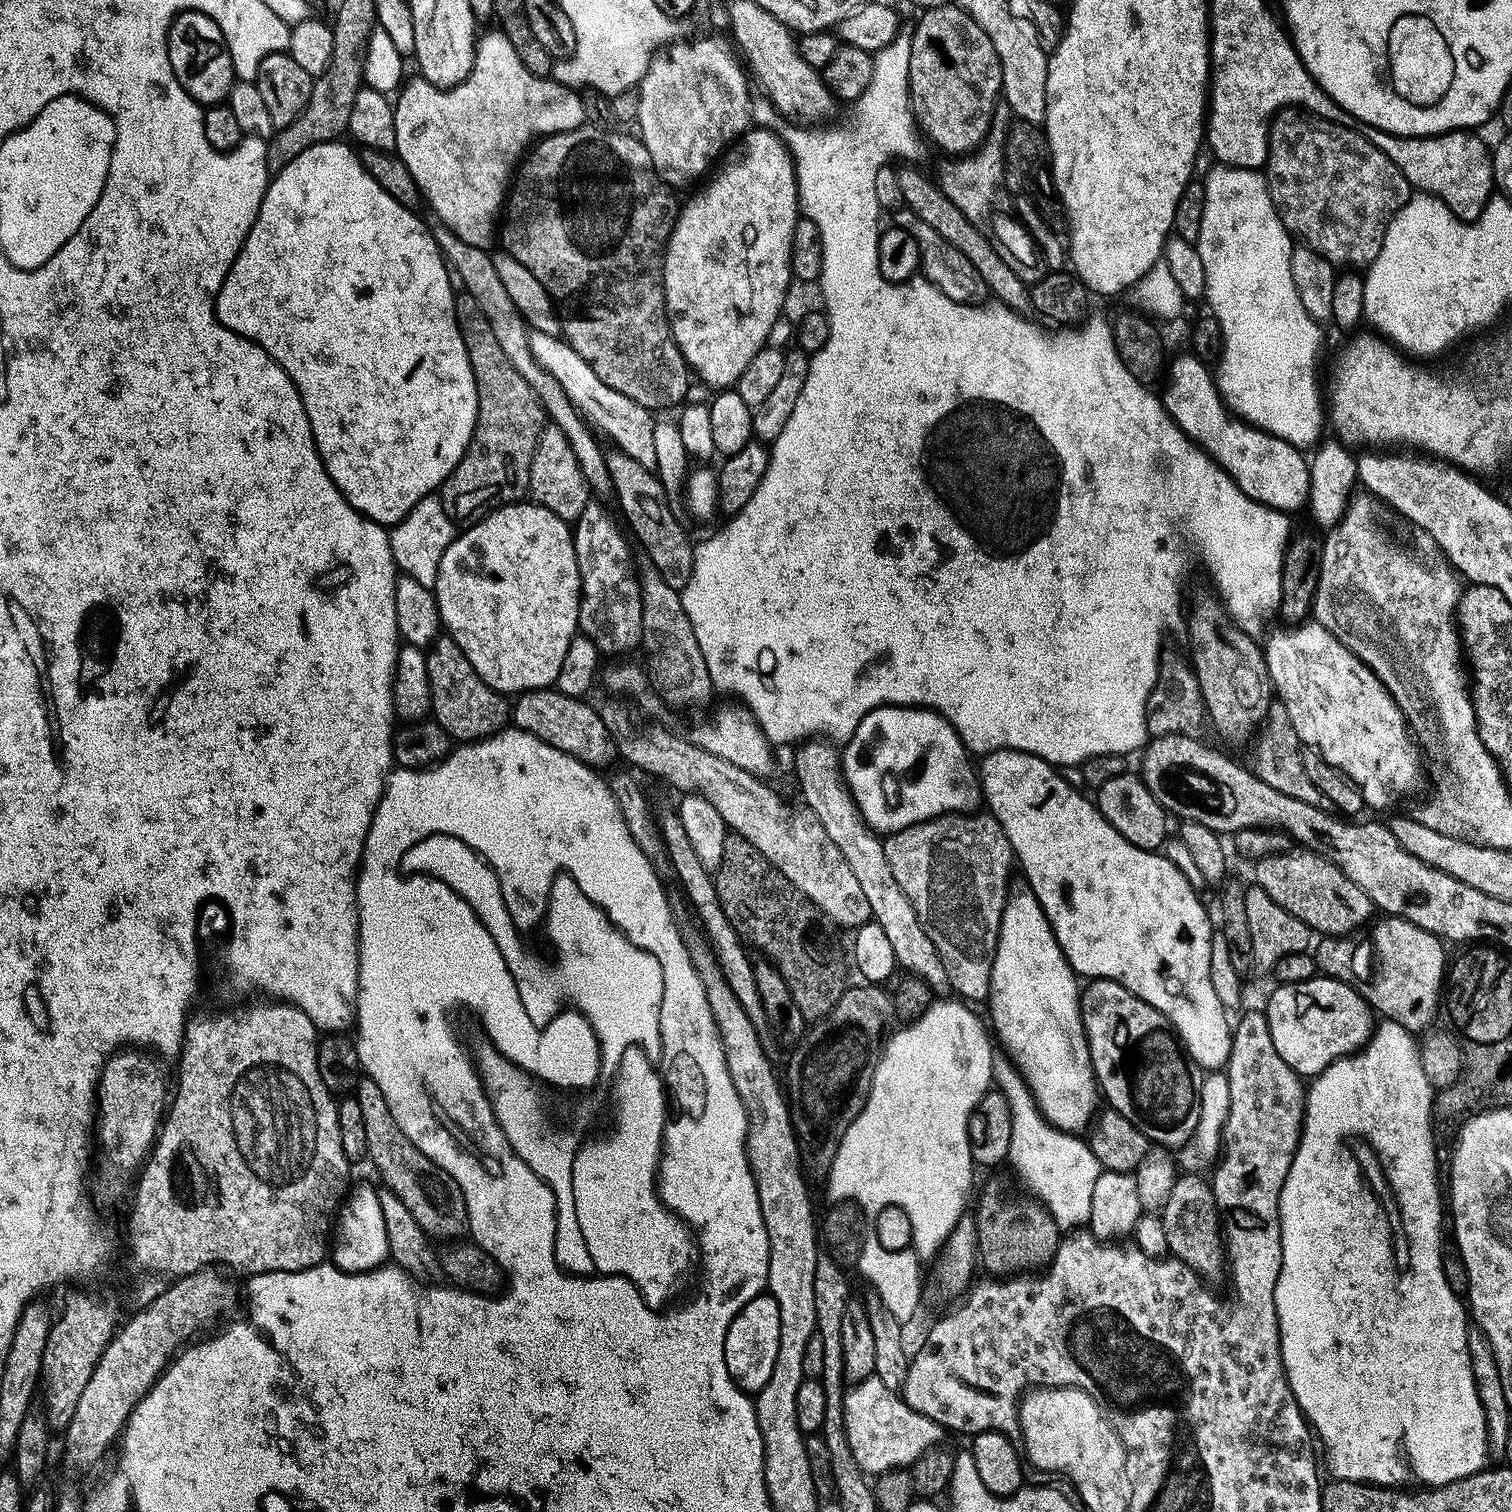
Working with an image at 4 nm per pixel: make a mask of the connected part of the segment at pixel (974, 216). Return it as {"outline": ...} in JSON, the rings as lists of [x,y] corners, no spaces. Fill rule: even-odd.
{"outline":[[[996,134],[988,139],[974,152],[955,158],[945,159],[940,168],[938,183],[946,198],[966,214],[966,218],[988,241],[994,250],[998,250],[998,258],[1018,274],[1018,278],[1026,285],[1033,285],[1046,275],[1046,265],[1041,257],[1036,241],[1024,227],[1023,222],[1013,215],[1014,197],[1006,190],[1004,171],[1006,169],[1004,144]]]}

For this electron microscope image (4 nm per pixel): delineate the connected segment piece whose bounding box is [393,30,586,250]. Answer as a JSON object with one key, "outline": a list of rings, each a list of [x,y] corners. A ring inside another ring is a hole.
{"outline":[[[493,30],[479,37],[476,41],[476,57],[474,58],[474,66],[470,70],[468,80],[473,84],[472,93],[468,96],[467,83],[455,84],[453,88],[439,88],[421,76],[414,76],[414,79],[405,81],[405,84],[399,89],[395,102],[393,103],[393,112],[395,114],[395,153],[403,162],[411,177],[414,178],[415,184],[420,190],[421,197],[426,204],[436,211],[435,219],[439,223],[445,224],[454,234],[458,234],[458,238],[462,238],[462,242],[470,242],[470,246],[478,246],[485,250],[491,249],[494,244],[494,237],[498,232],[498,217],[501,215],[502,209],[506,203],[506,193],[510,188],[510,177],[513,175],[514,169],[517,167],[518,161],[525,155],[526,149],[537,138],[552,136],[555,132],[565,132],[566,130],[574,130],[581,127],[585,123],[584,102],[579,91],[573,90],[559,81],[547,76],[535,76],[530,74],[530,70],[526,70],[526,66],[522,66],[522,62],[518,58],[518,54],[514,54],[514,46],[510,46],[510,38],[506,38],[503,32]]]}

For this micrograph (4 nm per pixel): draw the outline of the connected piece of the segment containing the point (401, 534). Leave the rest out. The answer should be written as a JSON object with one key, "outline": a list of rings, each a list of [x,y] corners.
{"outline":[[[433,494],[419,500],[410,510],[410,514],[406,514],[395,526],[389,531],[390,550],[394,554],[394,562],[397,569],[403,575],[414,578],[414,582],[422,582],[422,586],[435,589],[436,575],[438,574],[438,566],[442,562],[442,554],[446,554],[446,550],[450,546],[450,542],[456,539],[458,528],[450,518],[447,517],[443,509],[443,503],[440,501],[439,495]]]}

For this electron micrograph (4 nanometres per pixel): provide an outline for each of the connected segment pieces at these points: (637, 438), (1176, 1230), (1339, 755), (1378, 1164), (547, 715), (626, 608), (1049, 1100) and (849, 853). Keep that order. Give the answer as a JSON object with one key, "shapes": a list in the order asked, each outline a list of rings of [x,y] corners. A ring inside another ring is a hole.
{"shapes":[[[[532,330],[528,334],[528,345],[536,361],[556,379],[558,386],[562,386],[562,390],[568,395],[568,401],[575,406],[581,417],[586,418],[593,429],[601,428],[616,443],[613,445],[630,458],[634,458],[634,462],[642,462],[642,466],[655,469],[654,426],[656,420],[649,409],[638,406],[638,402],[626,398],[626,394],[618,394],[618,390],[610,390],[610,386],[606,386],[606,382],[602,382],[602,378],[598,378],[598,374],[594,374],[594,370],[590,370],[588,363],[559,335],[550,336]]],[[[1177,1175],[1174,1186],[1170,1190],[1170,1198],[1166,1198],[1164,1207],[1159,1213],[1160,1225],[1166,1234],[1168,1252],[1175,1259],[1180,1260],[1186,1266],[1190,1266],[1205,1281],[1213,1282],[1226,1272],[1226,1245],[1222,1235],[1222,1216],[1216,1206],[1216,1200],[1212,1196],[1212,1189],[1207,1179],[1202,1180],[1198,1176]]],[[[1302,622],[1284,627],[1272,631],[1267,642],[1264,642],[1264,657],[1267,659],[1273,691],[1279,703],[1286,706],[1301,745],[1316,749],[1330,766],[1340,769],[1357,784],[1369,809],[1388,808],[1399,796],[1414,791],[1420,780],[1422,752],[1410,735],[1406,717],[1384,683],[1321,624]]],[[[1384,1020],[1375,1025],[1374,1031],[1368,1037],[1367,1044],[1363,1048],[1355,1051],[1350,1056],[1341,1056],[1325,1071],[1320,1073],[1307,1085],[1306,1099],[1304,1101],[1304,1126],[1300,1129],[1300,1141],[1296,1146],[1296,1153],[1292,1158],[1292,1165],[1286,1174],[1286,1180],[1280,1191],[1280,1229],[1282,1230],[1282,1270],[1278,1274],[1278,1286],[1276,1287],[1276,1309],[1278,1310],[1278,1322],[1280,1323],[1280,1359],[1284,1362],[1284,1374],[1288,1377],[1288,1385],[1294,1394],[1294,1398],[1298,1402],[1298,1406],[1304,1412],[1304,1419],[1308,1421],[1313,1433],[1324,1443],[1324,1452],[1322,1448],[1322,1456],[1328,1459],[1328,1472],[1332,1480],[1354,1480],[1358,1484],[1374,1484],[1377,1486],[1400,1486],[1407,1474],[1408,1468],[1404,1465],[1403,1456],[1412,1463],[1412,1472],[1421,1480],[1424,1486],[1439,1486],[1441,1484],[1449,1484],[1451,1480],[1461,1480],[1467,1476],[1473,1476],[1476,1472],[1481,1471],[1489,1463],[1488,1454],[1488,1435],[1486,1434],[1486,1418],[1484,1417],[1484,1407],[1482,1402],[1478,1400],[1478,1390],[1474,1386],[1474,1374],[1470,1374],[1470,1358],[1468,1357],[1468,1330],[1470,1327],[1470,1316],[1466,1311],[1465,1305],[1456,1297],[1454,1289],[1448,1285],[1448,1276],[1444,1273],[1444,1260],[1440,1257],[1440,1227],[1445,1227],[1446,1216],[1440,1213],[1440,1184],[1436,1181],[1436,1168],[1432,1164],[1424,1164],[1424,1136],[1420,1132],[1416,1132],[1416,1128],[1425,1127],[1426,1120],[1420,1117],[1420,1112],[1427,1113],[1430,1108],[1429,1101],[1424,1101],[1424,1096],[1416,1088],[1396,1088],[1400,1084],[1399,1076],[1404,1080],[1409,1080],[1412,1084],[1425,1083],[1422,1074],[1422,1066],[1418,1055],[1418,1044],[1414,1039],[1413,1033],[1407,1032],[1402,1026],[1398,1026],[1398,1022],[1390,1022]],[[1383,1084],[1389,1084],[1392,1089],[1388,1092],[1388,1100],[1380,1100],[1376,1104],[1376,1088],[1380,1088]],[[1376,1116],[1380,1116],[1380,1120],[1384,1125],[1381,1126],[1381,1136],[1376,1137]]],[[[539,688],[537,691],[521,693],[515,700],[510,710],[513,725],[534,734],[540,741],[570,753],[588,767],[602,768],[602,765],[617,757],[611,732],[606,730],[599,711],[593,705],[586,704],[588,702],[585,699],[564,695],[555,688]]],[[[589,502],[589,504],[586,506],[584,510],[582,510],[582,514],[574,521],[574,531],[572,533],[572,541],[574,542],[574,550],[576,551],[576,561],[578,562],[578,574],[580,575],[580,626],[579,631],[583,633],[583,635],[586,635],[592,639],[594,642],[594,646],[601,654],[608,654],[608,652],[616,652],[619,650],[619,648],[632,648],[641,643],[644,631],[642,630],[642,602],[640,601],[640,581],[638,579],[638,572],[637,569],[634,567],[634,560],[632,564],[632,556],[630,553],[628,553],[628,548],[626,545],[624,545],[624,540],[622,537],[620,537],[620,532],[618,529],[615,528],[614,525],[612,525],[612,520],[610,517],[608,517],[608,512],[606,509],[603,508],[602,505],[596,504],[596,502]]],[[[1030,890],[1023,891],[1013,891],[1009,895],[1002,914],[986,1001],[988,1012],[992,1015],[990,1028],[998,1044],[1000,1039],[1001,1046],[1008,1051],[1007,1059],[1028,1085],[1041,1115],[1063,1132],[1080,1134],[1091,1125],[1097,1111],[1096,1096],[1098,1100],[1096,1075],[1092,1072],[1088,1038],[1084,1035],[1084,1017],[1080,1014],[1082,988],[1079,983],[1076,985],[1077,973],[1073,972],[1064,951],[1058,946],[1038,898]]],[[[809,738],[795,752],[792,764],[796,767],[796,780],[804,795],[803,803],[818,816],[826,828],[826,834],[841,850],[843,858],[854,872],[854,878],[870,904],[871,919],[882,926],[894,950],[897,965],[901,969],[904,967],[903,971],[907,975],[917,976],[926,982],[926,986],[937,997],[947,997],[952,992],[952,983],[946,974],[946,966],[942,966],[942,958],[938,950],[934,950],[934,942],[930,942],[926,930],[922,930],[922,922],[918,922],[918,914],[914,914],[914,906],[910,906],[910,898],[906,898],[906,894],[902,894],[902,886],[894,882],[890,862],[886,862],[883,839],[860,817],[852,791],[844,780],[842,756],[837,745],[824,738]]]]}

